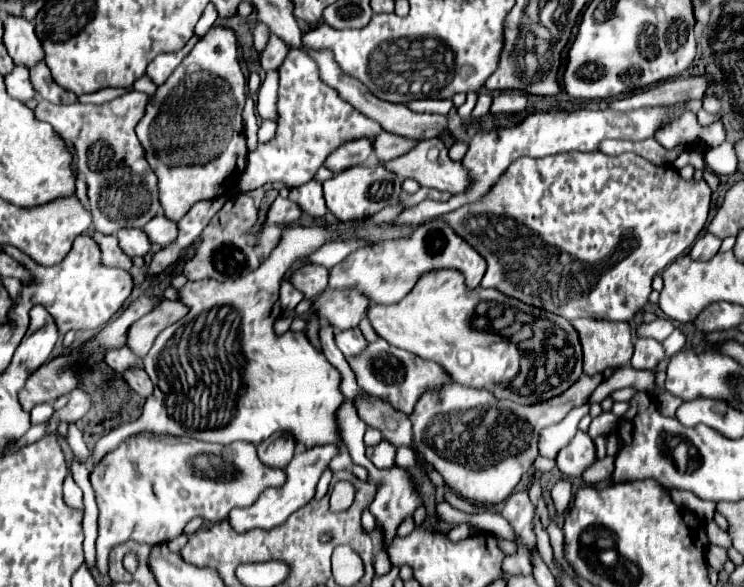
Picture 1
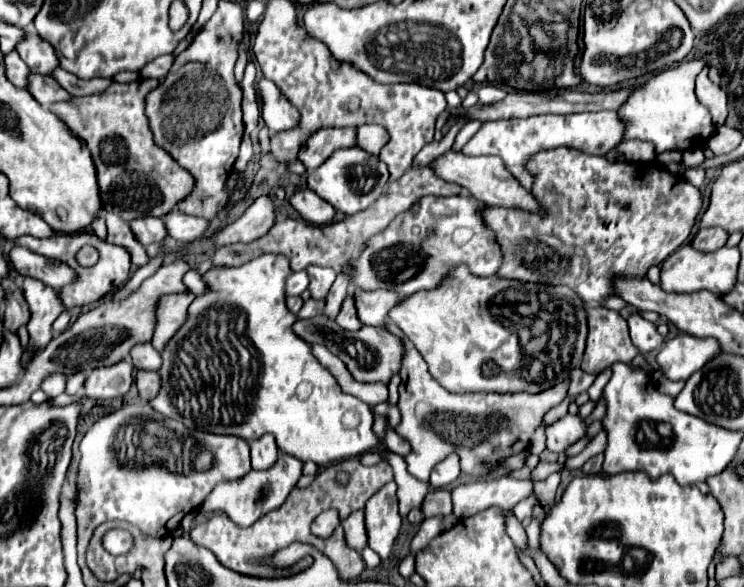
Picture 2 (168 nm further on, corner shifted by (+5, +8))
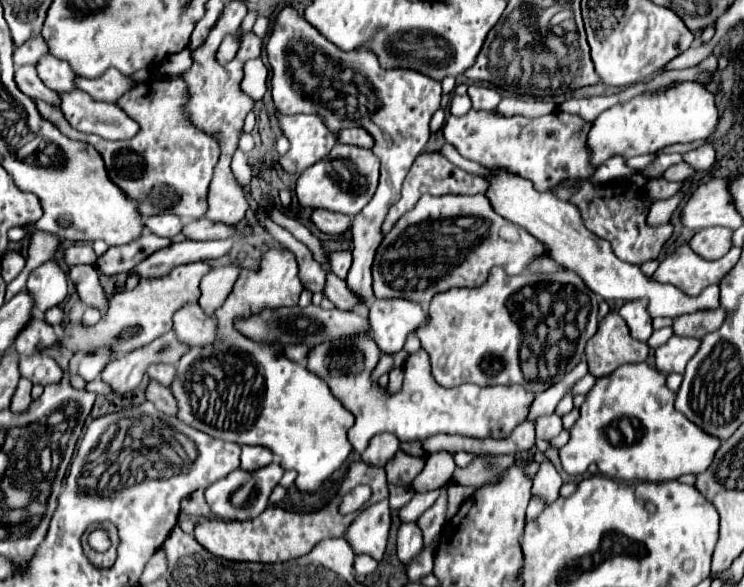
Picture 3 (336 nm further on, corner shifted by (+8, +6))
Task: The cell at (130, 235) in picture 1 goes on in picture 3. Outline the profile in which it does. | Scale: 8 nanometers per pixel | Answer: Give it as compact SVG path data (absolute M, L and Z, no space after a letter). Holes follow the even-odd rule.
M159 214L145 220L145 226L159 236L177 236L183 230L181 220L175 214Z

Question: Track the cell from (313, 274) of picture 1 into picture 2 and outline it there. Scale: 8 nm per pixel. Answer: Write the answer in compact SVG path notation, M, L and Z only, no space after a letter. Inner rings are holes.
M306 268L308 276L310 276L310 284L308 284L308 290L312 294L312 298L316 300L324 300L332 282L336 280L336 272L332 268Z

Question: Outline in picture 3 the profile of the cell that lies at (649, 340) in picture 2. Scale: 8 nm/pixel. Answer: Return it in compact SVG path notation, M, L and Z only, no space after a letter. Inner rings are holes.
M625 302L621 306L619 314L623 316L623 320L629 326L631 336L641 342L647 342L647 338L653 332L653 326L651 326L649 312L645 310L645 302Z

